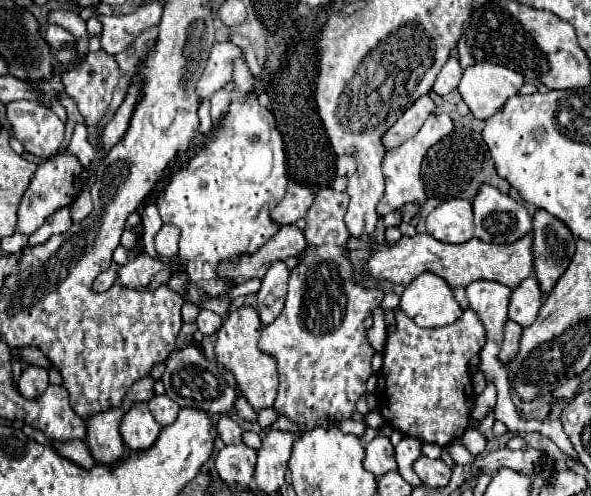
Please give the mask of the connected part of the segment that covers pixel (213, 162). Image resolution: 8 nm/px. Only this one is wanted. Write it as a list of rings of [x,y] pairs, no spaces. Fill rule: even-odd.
[[[245,59],[235,61],[235,91],[215,139],[205,145],[181,171],[177,171],[157,207],[163,223],[181,229],[179,259],[187,265],[187,275],[209,297],[221,297],[231,287],[217,279],[217,263],[235,259],[241,253],[257,251],[277,229],[269,211],[285,195],[287,171],[283,137],[275,127],[271,111],[259,107],[257,95],[251,93],[255,77]]]

